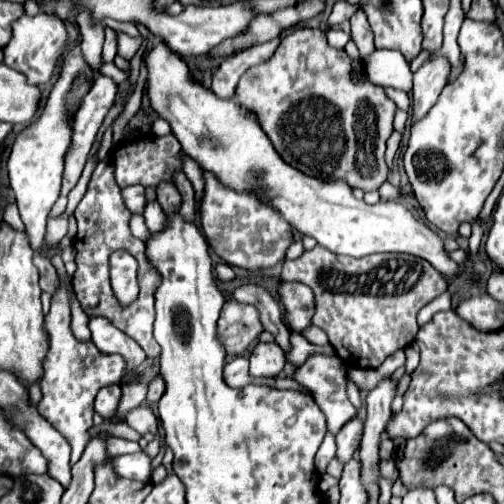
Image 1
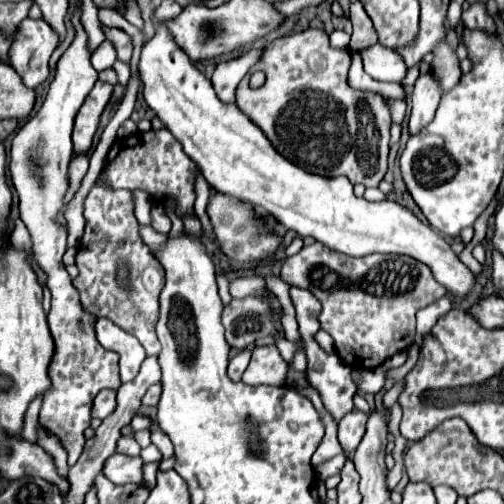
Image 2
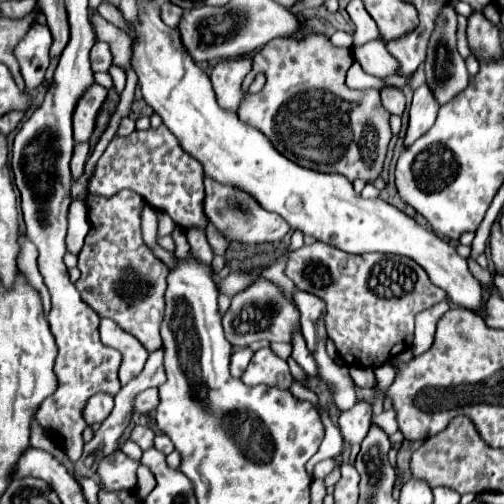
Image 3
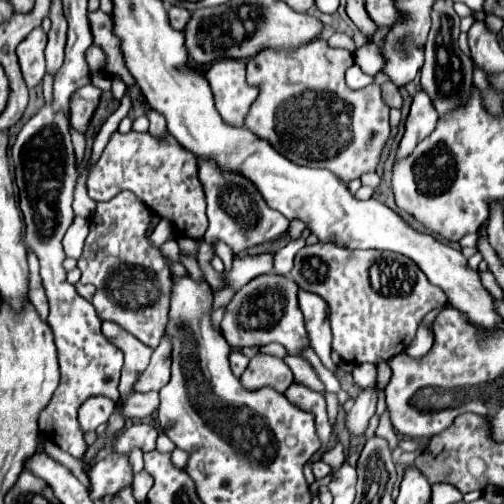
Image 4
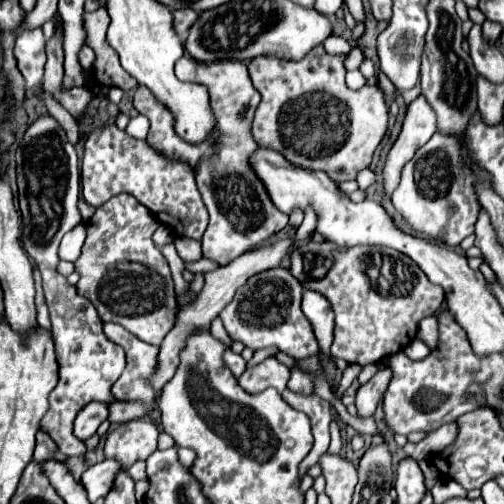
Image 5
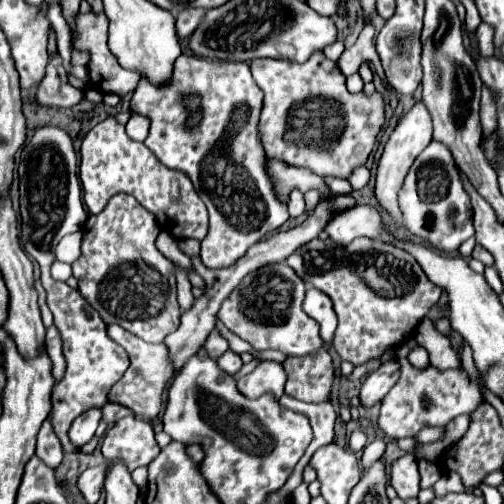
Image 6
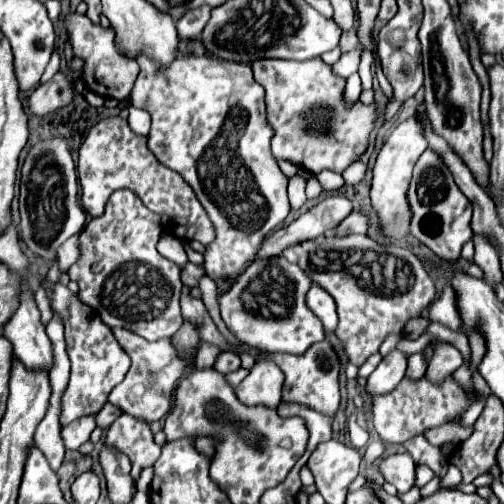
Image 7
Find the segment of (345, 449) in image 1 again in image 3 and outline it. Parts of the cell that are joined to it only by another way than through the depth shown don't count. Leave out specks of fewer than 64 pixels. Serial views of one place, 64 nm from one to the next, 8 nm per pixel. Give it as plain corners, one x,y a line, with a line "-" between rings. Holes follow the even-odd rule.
360,400
356,402
354,408
350,408
348,412
342,412
338,418
342,440
348,444
360,444
368,434
370,418
372,418
372,406

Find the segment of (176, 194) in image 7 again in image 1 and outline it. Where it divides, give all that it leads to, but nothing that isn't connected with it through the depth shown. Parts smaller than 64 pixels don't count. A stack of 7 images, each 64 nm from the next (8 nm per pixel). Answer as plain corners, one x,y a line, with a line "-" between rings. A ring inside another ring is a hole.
172,134
162,136
162,138
148,136
144,140
132,140
132,142
120,144
112,152
112,162
116,166
116,182
118,182
118,186
120,188
126,188
130,184
158,186
158,182
162,182
162,180
170,180
172,182
172,172
182,168
182,160
178,158
180,150
182,150
180,142

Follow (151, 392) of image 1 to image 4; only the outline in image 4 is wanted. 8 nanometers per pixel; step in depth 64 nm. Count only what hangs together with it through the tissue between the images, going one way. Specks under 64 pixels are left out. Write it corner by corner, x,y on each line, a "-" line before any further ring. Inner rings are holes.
158,392
132,394
124,400
122,408
124,408
124,416
128,416
128,420
148,418
158,408

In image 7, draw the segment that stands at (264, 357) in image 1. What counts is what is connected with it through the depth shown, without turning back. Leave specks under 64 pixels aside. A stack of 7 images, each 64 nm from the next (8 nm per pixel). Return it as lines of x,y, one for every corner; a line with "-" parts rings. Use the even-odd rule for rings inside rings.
256,362
250,374
236,386
236,396
244,404
268,404
276,408
282,400
284,374
276,362

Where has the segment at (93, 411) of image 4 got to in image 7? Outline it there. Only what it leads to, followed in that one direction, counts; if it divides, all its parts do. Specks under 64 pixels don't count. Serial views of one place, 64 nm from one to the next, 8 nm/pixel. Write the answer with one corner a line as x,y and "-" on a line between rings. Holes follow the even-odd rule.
84,416
80,420
74,420
70,422
68,426
62,428
62,438
64,438
64,444
66,448
70,450
78,450
84,442
90,440
90,434
92,430
96,428
96,416

